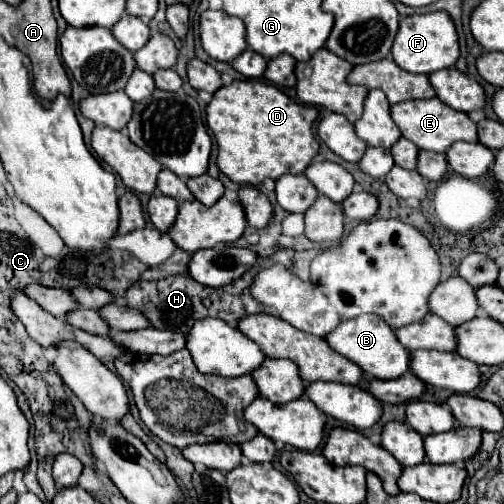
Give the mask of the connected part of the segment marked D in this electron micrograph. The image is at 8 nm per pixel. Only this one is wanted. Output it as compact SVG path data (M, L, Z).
M235 80L229 86L221 86L207 106L207 126L215 134L219 146L219 170L239 184L261 184L265 178L277 180L283 174L303 174L319 152L319 142L313 134L317 116L319 110L315 106L297 104L273 84L261 80Z

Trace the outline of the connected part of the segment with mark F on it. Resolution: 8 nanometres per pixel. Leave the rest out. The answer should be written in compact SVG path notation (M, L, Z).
M445 10L419 14L419 16L407 16L399 22L399 32L391 48L393 60L397 66L401 66L407 72L417 74L433 74L443 68L455 66L459 58L459 38L453 24L453 18Z

